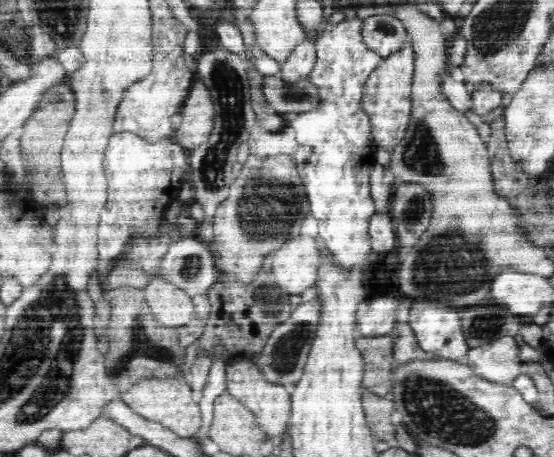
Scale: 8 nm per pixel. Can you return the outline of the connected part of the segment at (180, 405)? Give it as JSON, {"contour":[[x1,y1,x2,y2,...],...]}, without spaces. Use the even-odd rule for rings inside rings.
{"contour":[[182,377,182,379,164,379,164,381,142,379,136,382,134,387,122,393,120,398,132,411,140,413,142,417,162,423,164,427,172,429,178,437,192,438,201,428,201,409,193,395,191,386,188,386]]}

